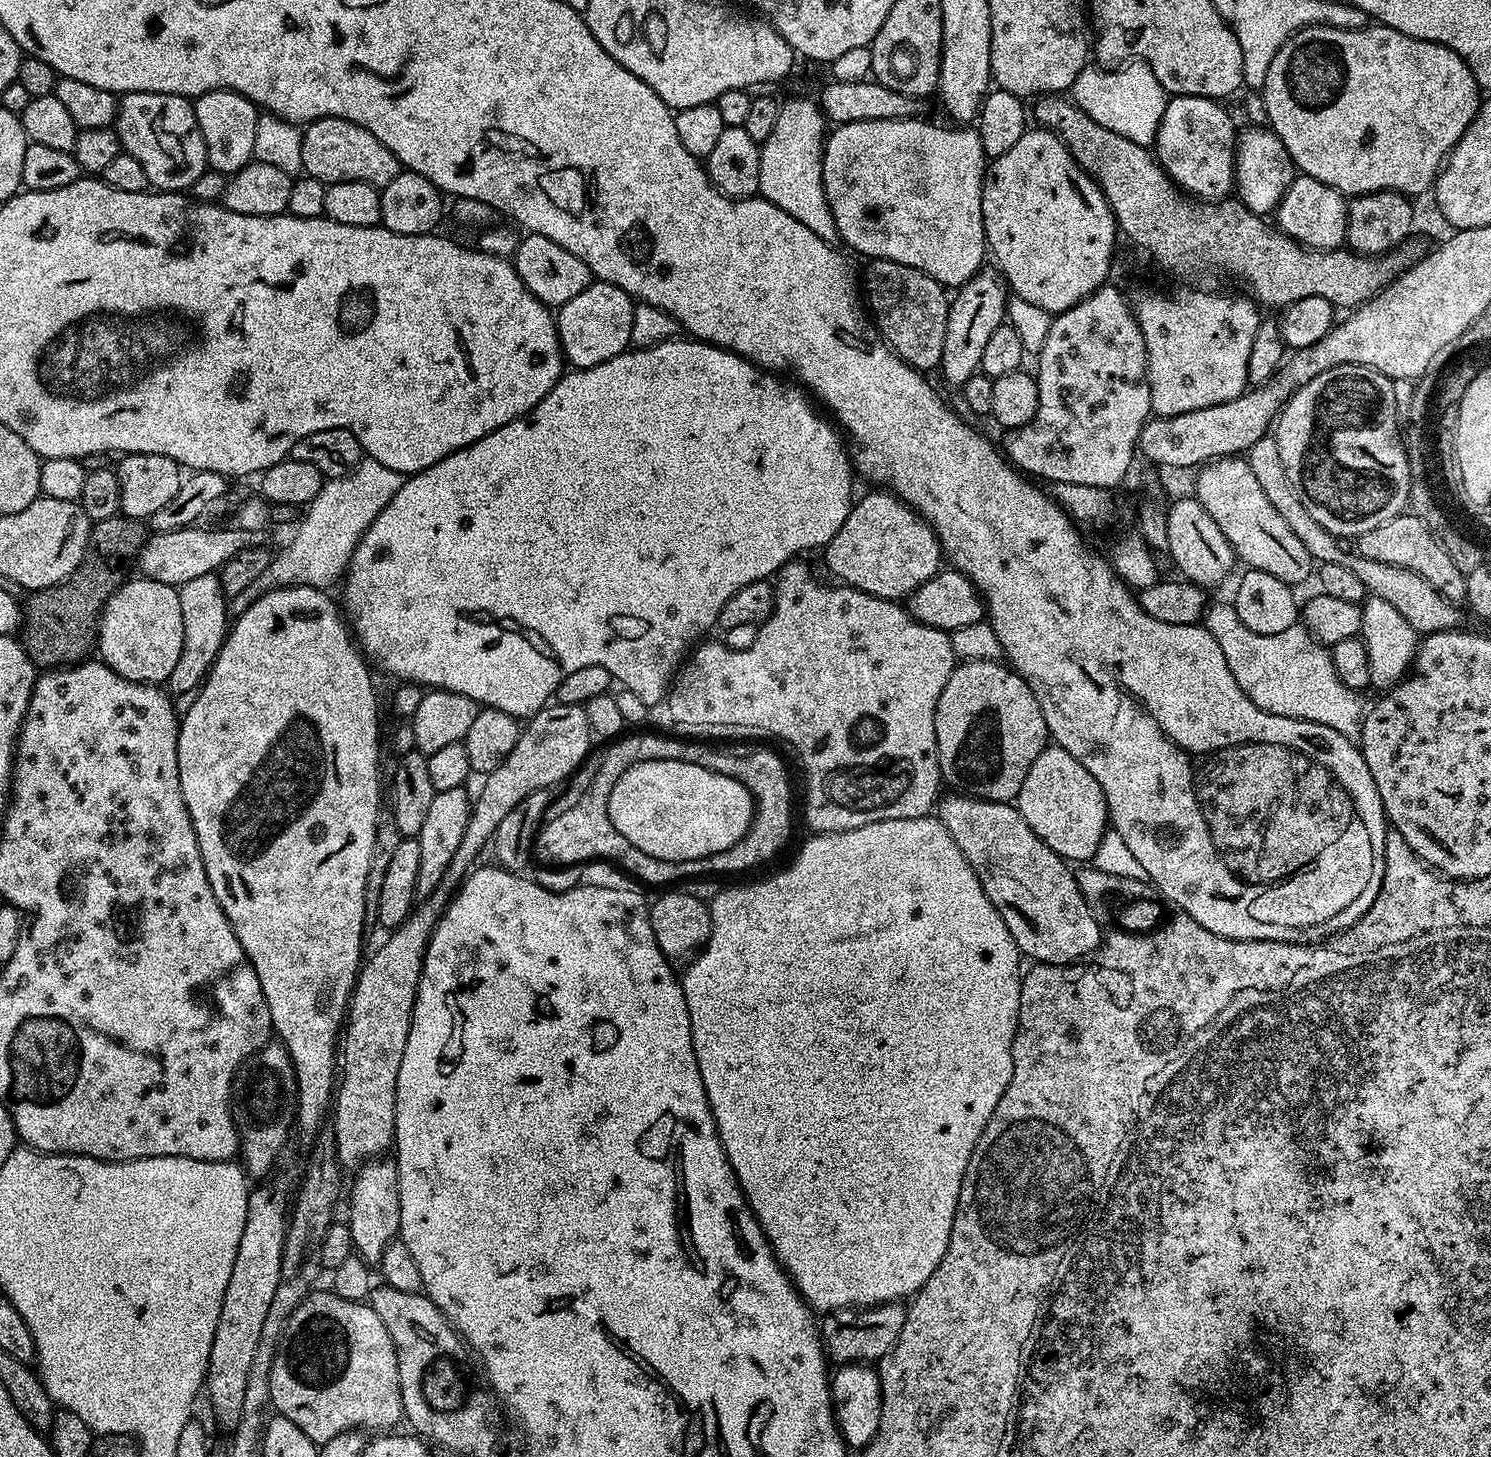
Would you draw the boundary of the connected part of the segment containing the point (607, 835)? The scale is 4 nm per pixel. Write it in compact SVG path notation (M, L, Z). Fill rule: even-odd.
M632 730L627 734L611 741L604 752L604 757L600 760L600 765L596 768L596 773L588 780L588 785L584 788L580 800L576 800L561 816L545 819L542 827L536 834L534 845L534 856L537 861L545 860L548 864L584 864L587 860L609 860L612 864L617 864L620 868L625 868L636 880L641 880L644 884L664 884L660 886L672 886L675 880L684 880L687 876L700 876L703 872L748 872L751 868L756 868L759 864L764 864L767 860L772 860L784 848L784 843L788 840L788 835L792 832L792 780L788 777L788 768L784 765L784 760L776 752L771 752L771 747L760 746L757 752L737 752L733 757L725 760L725 772L730 772L730 778L739 780L750 790L752 799L756 806L756 814L752 819L752 826L748 829L747 836L743 836L730 850L719 852L709 856L707 860L691 860L681 864L671 864L658 858L650 858L650 854L642 854L638 846L633 846L631 842L626 842L618 830L614 830L614 822L610 822L608 813L608 799L610 790L614 790L614 782L622 778L622 774L638 762L650 762L651 760L685 760L694 762L698 766L704 766L706 752L709 745L704 742L697 742L695 739L685 739L685 744L679 740L681 737L663 736L660 732L644 732L648 730Z

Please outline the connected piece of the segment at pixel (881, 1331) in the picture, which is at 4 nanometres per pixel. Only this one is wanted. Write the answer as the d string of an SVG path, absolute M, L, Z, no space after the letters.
M903 1303L874 1304L870 1308L844 1310L835 1317L828 1318L822 1324L822 1339L826 1356L833 1365L863 1364L879 1362L887 1356L889 1350L898 1342L898 1334L902 1334L902 1326L906 1326L907 1307Z

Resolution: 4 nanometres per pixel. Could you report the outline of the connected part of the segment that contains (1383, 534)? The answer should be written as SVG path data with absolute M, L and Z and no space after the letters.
M1401 514L1390 518L1382 522L1382 526L1374 526L1374 530L1366 530L1355 544L1357 548L1355 551L1359 555L1374 558L1374 562L1411 568L1422 578L1426 578L1426 582L1430 582L1450 601L1464 602L1468 599L1466 573L1458 570L1458 566L1454 566L1450 554L1446 554L1436 535L1414 515Z

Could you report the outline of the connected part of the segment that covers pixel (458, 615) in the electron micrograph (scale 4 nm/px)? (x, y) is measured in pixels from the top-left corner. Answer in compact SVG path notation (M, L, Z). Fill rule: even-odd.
M680 339L664 340L650 348L633 347L631 350L619 352L614 358L593 368L565 371L550 390L550 394L546 394L546 398L542 398L542 402L538 402L538 406L530 409L523 418L506 422L506 426L498 426L498 430L478 438L478 442L457 452L452 452L446 458L434 462L434 466L421 472L411 473L405 479L402 490L398 490L398 494L394 494L394 498L390 498L390 502L386 502L386 510L382 510L382 514L378 514L378 518L374 518L374 522L366 530L366 534L362 534L352 555L352 562L348 566L346 579L343 581L343 584L345 583L344 600L342 599L343 611L350 621L350 627L360 651L377 669L380 667L382 671L397 676L396 680L400 682L427 686L432 690L466 694L466 698L475 700L483 707L497 708L517 718L531 718L555 697L556 688L562 682L562 678L566 678L586 666L602 666L606 670L610 670L613 681L620 683L621 680L624 683L621 685L627 691L638 694L638 698L642 698L642 702L656 706L659 700L661 703L667 697L670 685L689 651L688 643L696 639L699 641L704 638L699 638L699 636L704 636L712 627L714 629L717 627L722 614L722 606L726 606L726 602L730 602L730 598L734 598L734 594L738 594L738 590L742 590L742 586L750 586L750 582L775 577L789 560L797 559L804 554L800 552L808 552L811 548L823 549L832 541L834 534L838 534L838 530L842 530L842 522L846 522L854 503L854 495L852 496L854 464L850 459L849 449L847 452L843 442L840 441L841 433L834 427L833 421L827 415L819 416L812 409L813 397L799 383L783 384L780 381L783 379L779 375L753 364L751 360L739 356L736 352L728 352L724 348L707 344L704 340Z

